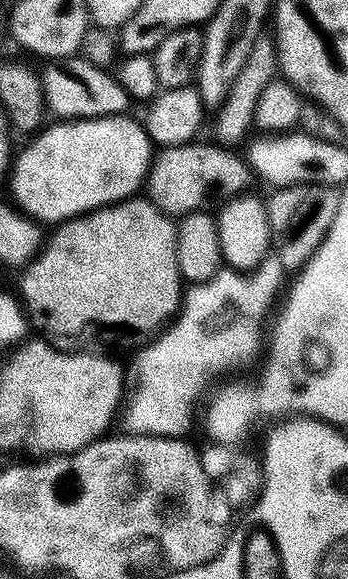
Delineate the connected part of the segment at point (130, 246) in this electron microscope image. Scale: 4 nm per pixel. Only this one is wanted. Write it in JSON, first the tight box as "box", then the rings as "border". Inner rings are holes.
{"box":[18,196,184,351],"border":[[[145,196],[127,198],[125,202],[114,202],[110,206],[101,206],[99,210],[91,210],[76,218],[67,218],[65,222],[57,227],[54,235],[45,239],[44,245],[38,255],[28,263],[21,271],[22,279],[18,286],[22,289],[20,293],[20,306],[24,311],[29,325],[34,326],[39,335],[46,341],[52,343],[58,350],[77,351],[78,346],[86,337],[98,338],[101,334],[107,334],[110,338],[134,338],[137,334],[153,335],[161,331],[173,319],[182,304],[184,293],[184,279],[180,272],[180,264],[176,264],[176,232],[177,225],[172,221],[171,215],[165,214],[162,210],[156,209],[150,199]]]}

